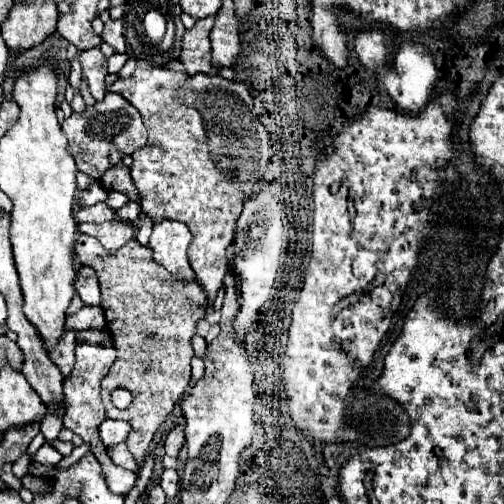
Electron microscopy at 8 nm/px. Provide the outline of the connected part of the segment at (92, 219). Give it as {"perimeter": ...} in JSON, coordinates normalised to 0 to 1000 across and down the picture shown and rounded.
{"perimeter":[[[198,401],[198,405],[187,405],[187,409],[175,409],[175,413],[163,413],[147,425],[147,433],[153,442],[177,440],[188,444],[202,444],[210,438],[230,437],[234,440],[246,440],[238,433],[230,433],[230,417],[218,413],[214,405]]]}

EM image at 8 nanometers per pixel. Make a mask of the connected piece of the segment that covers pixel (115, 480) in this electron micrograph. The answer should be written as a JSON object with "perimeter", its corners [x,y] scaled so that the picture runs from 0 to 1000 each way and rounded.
{"perimeter":[[[238,929],[230,944],[210,944],[210,956],[222,968],[222,976],[230,976],[230,980],[254,980],[262,972],[266,956],[270,956],[270,940]]]}

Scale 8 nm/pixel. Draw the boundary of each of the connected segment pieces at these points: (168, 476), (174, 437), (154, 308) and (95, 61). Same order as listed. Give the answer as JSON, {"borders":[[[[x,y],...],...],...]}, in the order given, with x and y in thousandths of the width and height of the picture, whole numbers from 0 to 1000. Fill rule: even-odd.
{"borders":[[[[325,933],[325,940],[317,944],[317,964],[333,988],[349,988],[353,968],[357,968],[353,937],[349,933]]],[[[357,841],[357,845],[345,845],[333,857],[333,865],[325,873],[325,897],[329,897],[329,905],[345,905],[349,909],[361,885],[365,885],[365,845]]],[[[159,464],[147,500],[155,500],[159,524],[183,528],[194,544],[210,647],[226,671],[226,690],[234,694],[234,714],[202,754],[210,825],[258,837],[262,857],[254,861],[250,881],[266,909],[282,913],[313,845],[373,774],[377,710],[385,706],[377,671],[389,663],[389,639],[409,623],[409,587],[393,560],[345,556],[337,540],[317,524],[306,524],[298,496],[282,492],[270,476],[258,476],[234,500],[214,504],[190,472]],[[230,770],[250,770],[266,786],[250,813],[234,813],[222,802],[218,782]]],[[[198,95],[187,99],[167,99],[159,103],[159,123],[167,139],[167,155],[179,167],[179,183],[190,198],[202,198],[206,190],[206,155],[214,147],[214,119],[198,103]]]]}

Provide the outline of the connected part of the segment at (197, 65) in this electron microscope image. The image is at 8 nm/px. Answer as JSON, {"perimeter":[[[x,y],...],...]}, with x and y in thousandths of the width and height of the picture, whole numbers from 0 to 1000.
{"perimeter":[[[409,32],[369,60],[361,79],[361,127],[377,151],[401,143],[421,143],[421,95],[417,95],[417,60],[425,52],[425,32]]]}

